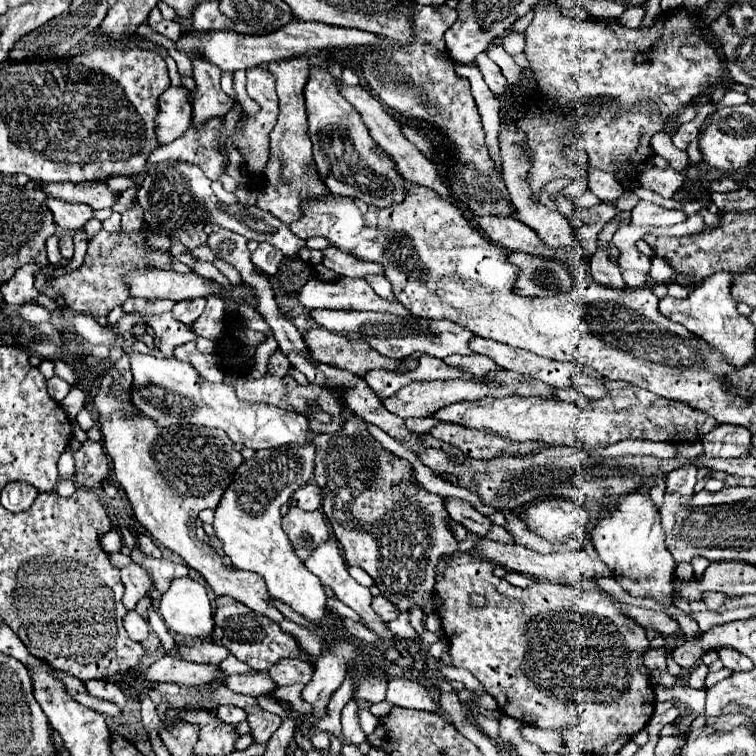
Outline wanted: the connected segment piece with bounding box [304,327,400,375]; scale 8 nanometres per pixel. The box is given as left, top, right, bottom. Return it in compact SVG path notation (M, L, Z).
M322 327L308 331L304 339L314 359L348 369L354 375L366 375L370 369L392 371L400 365L400 361L386 359L384 355L378 355L378 351L374 351L372 347L366 347L362 339L352 341L342 335L334 335L332 331L322 331Z

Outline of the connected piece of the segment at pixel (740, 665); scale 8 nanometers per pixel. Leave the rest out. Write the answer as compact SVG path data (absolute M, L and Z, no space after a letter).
M730 647L718 651L718 655L726 669L732 669L732 671L752 671L754 669L754 663L750 659L746 659L744 655L738 655L738 651L730 651Z

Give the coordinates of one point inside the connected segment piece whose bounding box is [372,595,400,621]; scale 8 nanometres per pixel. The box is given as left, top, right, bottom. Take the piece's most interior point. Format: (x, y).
(385, 609)

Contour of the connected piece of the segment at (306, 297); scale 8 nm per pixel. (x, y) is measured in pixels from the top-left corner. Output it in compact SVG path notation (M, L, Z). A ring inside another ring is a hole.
M342 277L336 281L310 279L300 289L298 301L306 309L354 309L354 311L405 314L405 317L411 315L411 318L415 318L402 303L382 299L372 291L372 287L364 279L352 277Z

